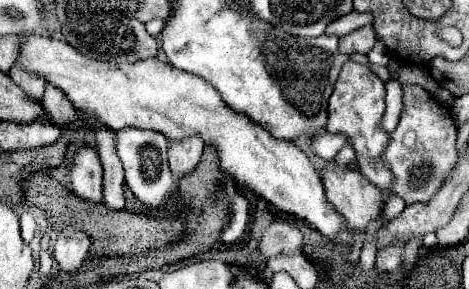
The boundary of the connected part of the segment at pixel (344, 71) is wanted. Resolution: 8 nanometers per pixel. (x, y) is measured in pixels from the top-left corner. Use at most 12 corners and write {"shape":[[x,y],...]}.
{"shape":[[347,60],[329,100],[327,130],[351,140],[361,174],[387,200],[381,158],[385,84]]}

